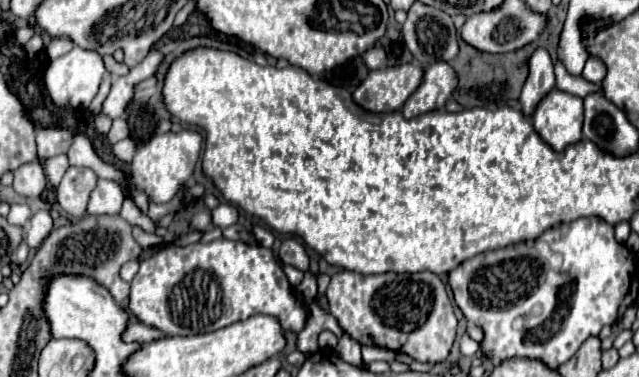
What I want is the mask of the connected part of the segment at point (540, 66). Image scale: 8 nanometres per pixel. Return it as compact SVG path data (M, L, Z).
M544 47L536 49L528 63L530 63L530 75L528 75L522 95L520 95L522 113L526 117L530 117L534 113L534 107L538 107L538 99L542 99L542 95L546 95L546 91L552 91L556 87L552 59Z

